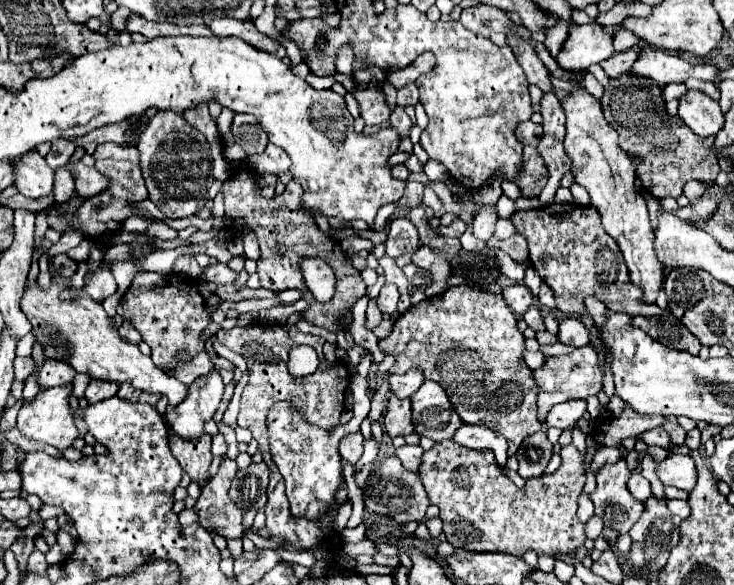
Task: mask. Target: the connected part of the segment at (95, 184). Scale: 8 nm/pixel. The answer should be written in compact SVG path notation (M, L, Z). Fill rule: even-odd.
M81 160L71 164L71 174L75 178L75 190L83 198L89 198L93 194L101 194L101 190L105 190L105 186L109 186L109 178L105 178L95 168L85 166Z

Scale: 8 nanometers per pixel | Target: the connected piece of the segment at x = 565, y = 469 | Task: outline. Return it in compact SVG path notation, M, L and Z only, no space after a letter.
M445 440L445 442L435 442L435 446L423 454L419 476L429 494L429 500L439 506L441 520L445 524L443 526L445 538L455 548L465 548L471 552L507 552L513 556L523 556L529 550L535 550L539 556L551 556L551 558L557 558L559 554L573 556L585 542L583 522L575 514L577 500L585 484L585 470L583 470L583 458L573 444L561 448L561 458L563 462L555 472L528 479L525 488L521 490L501 472L493 452L469 450L465 446L455 444L453 440Z

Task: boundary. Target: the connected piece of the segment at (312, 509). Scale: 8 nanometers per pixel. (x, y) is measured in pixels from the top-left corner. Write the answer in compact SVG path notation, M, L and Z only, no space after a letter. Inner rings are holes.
M359 374L351 378L349 384L353 392L353 418L347 424L339 424L333 430L323 430L317 426L307 424L299 410L291 408L289 402L277 402L269 410L269 442L271 442L271 454L275 464L279 466L279 472L285 478L287 486L287 498L289 498L289 510L293 518L307 518L307 520L321 520L323 514L331 510L331 506L337 502L335 494L341 486L343 474L341 474L341 454L339 454L339 442L351 432L357 432L365 416L369 414L369 398L367 398L367 380Z

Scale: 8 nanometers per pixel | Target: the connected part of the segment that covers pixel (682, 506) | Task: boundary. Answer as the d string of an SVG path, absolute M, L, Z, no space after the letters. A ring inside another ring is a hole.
M667 500L667 506L669 506L669 510L671 510L673 514L677 514L677 516L681 516L681 518L687 518L689 512L691 512L687 500Z

